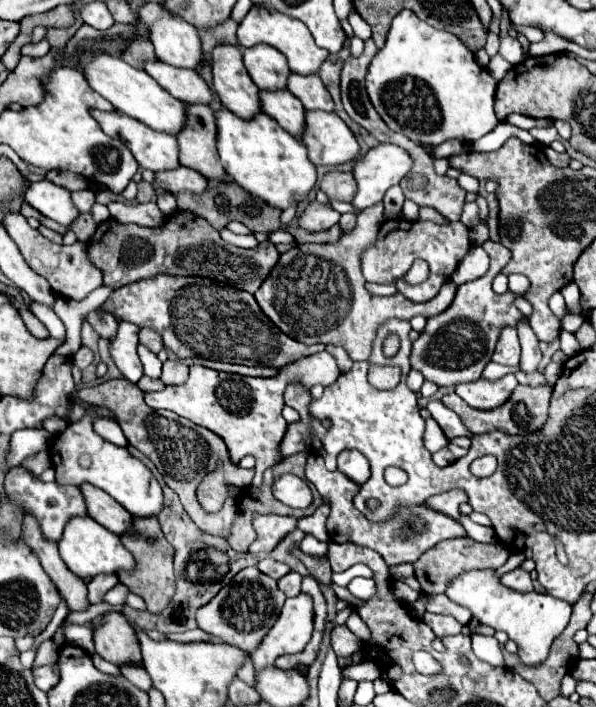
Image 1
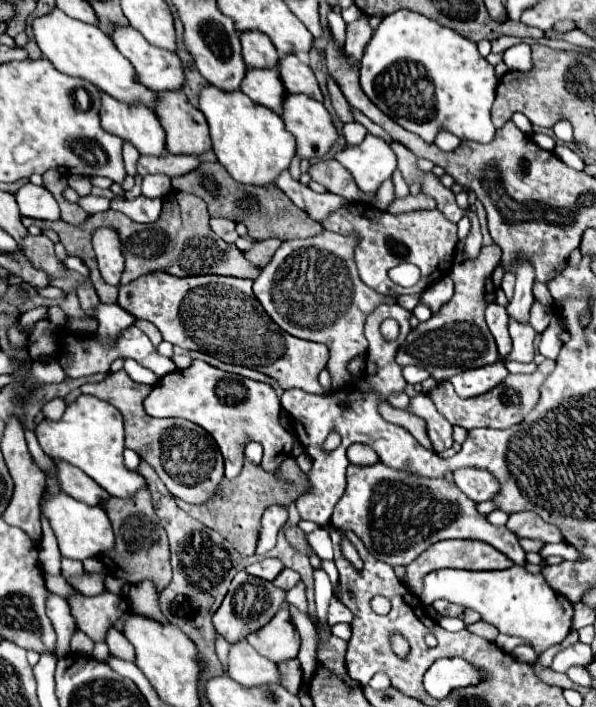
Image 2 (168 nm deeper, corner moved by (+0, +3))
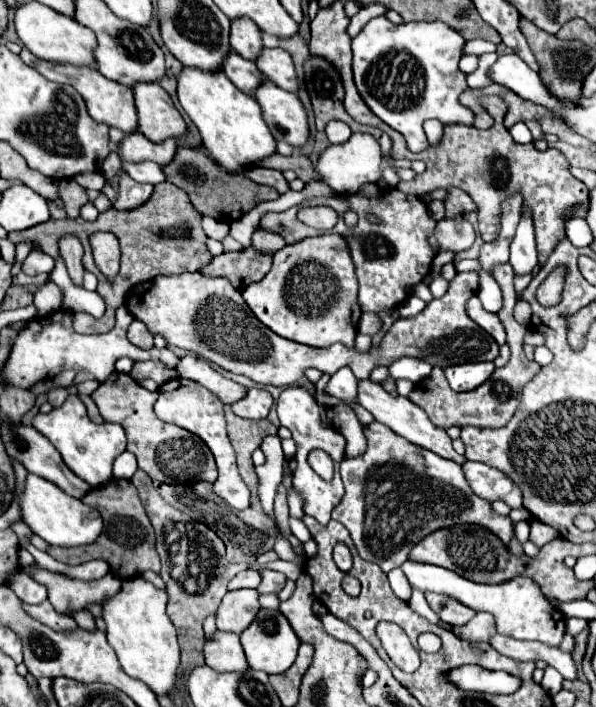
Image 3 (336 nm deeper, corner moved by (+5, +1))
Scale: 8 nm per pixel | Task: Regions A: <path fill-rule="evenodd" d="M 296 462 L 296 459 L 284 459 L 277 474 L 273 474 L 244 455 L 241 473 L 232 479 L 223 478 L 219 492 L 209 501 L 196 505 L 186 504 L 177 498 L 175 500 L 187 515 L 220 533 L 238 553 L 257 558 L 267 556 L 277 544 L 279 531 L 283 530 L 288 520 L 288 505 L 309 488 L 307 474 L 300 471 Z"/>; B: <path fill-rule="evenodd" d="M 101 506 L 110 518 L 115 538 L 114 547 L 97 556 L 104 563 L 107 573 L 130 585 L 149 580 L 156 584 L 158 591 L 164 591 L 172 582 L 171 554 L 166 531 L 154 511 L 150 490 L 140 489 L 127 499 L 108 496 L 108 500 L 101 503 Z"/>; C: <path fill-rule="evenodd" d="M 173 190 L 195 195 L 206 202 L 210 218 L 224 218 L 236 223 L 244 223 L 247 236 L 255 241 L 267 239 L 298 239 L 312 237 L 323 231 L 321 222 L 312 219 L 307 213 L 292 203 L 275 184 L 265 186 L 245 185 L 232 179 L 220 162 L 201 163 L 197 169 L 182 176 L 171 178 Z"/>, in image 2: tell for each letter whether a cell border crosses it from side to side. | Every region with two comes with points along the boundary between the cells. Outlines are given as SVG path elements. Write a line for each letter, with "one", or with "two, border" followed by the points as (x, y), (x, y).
A: two, border (287, 507), (272, 504), (262, 513), (255, 555)
B: one
C: one

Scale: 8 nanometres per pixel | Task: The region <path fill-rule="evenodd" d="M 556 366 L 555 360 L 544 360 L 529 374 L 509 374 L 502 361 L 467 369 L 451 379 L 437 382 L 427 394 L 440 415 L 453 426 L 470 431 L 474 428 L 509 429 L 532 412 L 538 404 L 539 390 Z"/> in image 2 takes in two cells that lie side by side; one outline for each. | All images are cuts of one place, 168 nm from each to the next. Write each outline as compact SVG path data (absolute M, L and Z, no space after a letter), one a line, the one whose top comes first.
M544 360L529 374L508 374L502 383L478 397L463 399L457 395L450 380L437 382L436 387L427 394L440 415L443 415L453 426L463 427L470 431L474 428L509 429L532 412L538 404L539 390L544 380L550 376L556 366L555 360Z
M502 361L482 367L467 369L451 377L450 383L460 397L478 397L502 383L509 374Z

